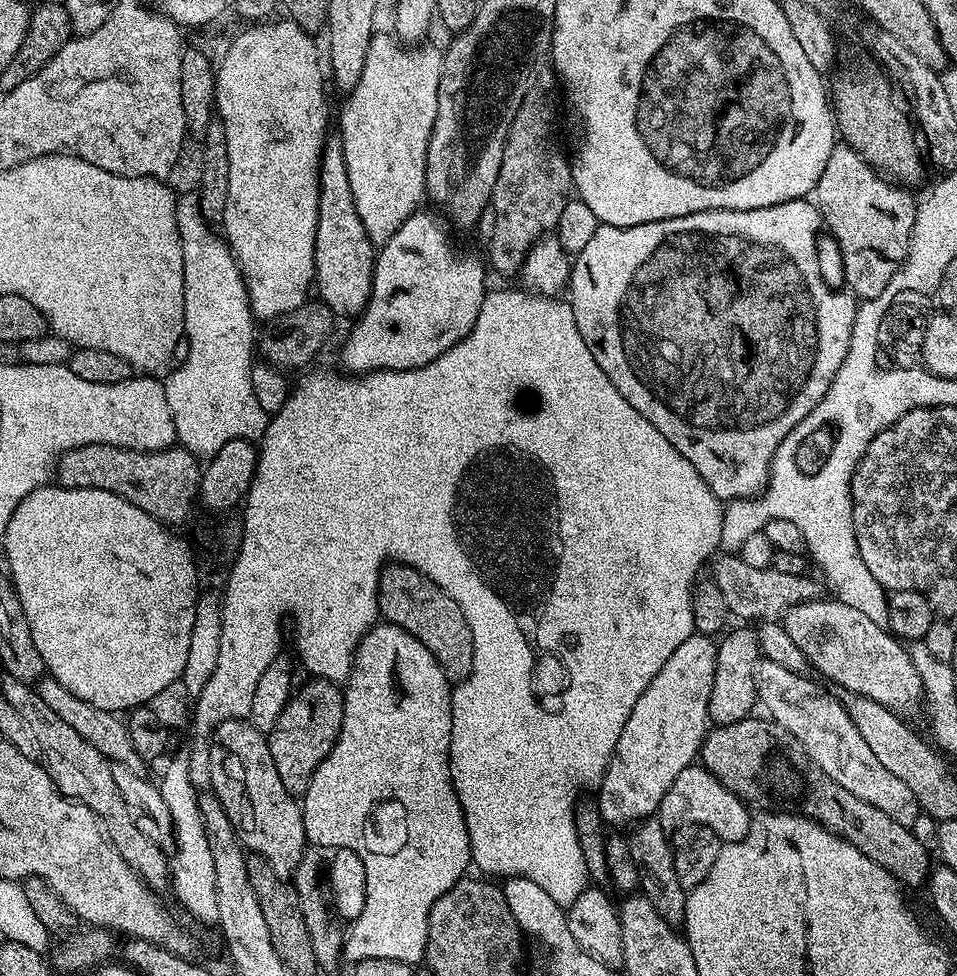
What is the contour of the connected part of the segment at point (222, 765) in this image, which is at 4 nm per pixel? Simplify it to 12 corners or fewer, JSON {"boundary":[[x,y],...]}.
{"boundary":[[213,728],[208,784],[236,839],[274,874],[306,853],[304,813],[267,735]]}

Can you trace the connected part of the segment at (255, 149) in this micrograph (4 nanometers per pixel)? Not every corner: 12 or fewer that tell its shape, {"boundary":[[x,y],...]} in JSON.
{"boundary":[[313,37],[224,49],[223,233],[272,318],[316,279],[328,96]]}

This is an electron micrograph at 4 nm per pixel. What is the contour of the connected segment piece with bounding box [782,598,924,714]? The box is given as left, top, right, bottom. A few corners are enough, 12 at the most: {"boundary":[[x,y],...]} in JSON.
{"boundary":[[835,598],[783,617],[809,665],[897,714],[921,703],[911,651]]}

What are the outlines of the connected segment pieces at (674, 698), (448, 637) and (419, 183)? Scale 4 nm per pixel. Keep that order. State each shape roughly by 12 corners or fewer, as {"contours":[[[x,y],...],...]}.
{"contours":[[[717,641],[638,698],[598,789],[605,825],[657,815],[710,731]],[[389,567],[378,608],[453,681],[472,673],[458,602],[416,568]],[[373,35],[340,120],[387,244],[426,196],[444,58]]]}

